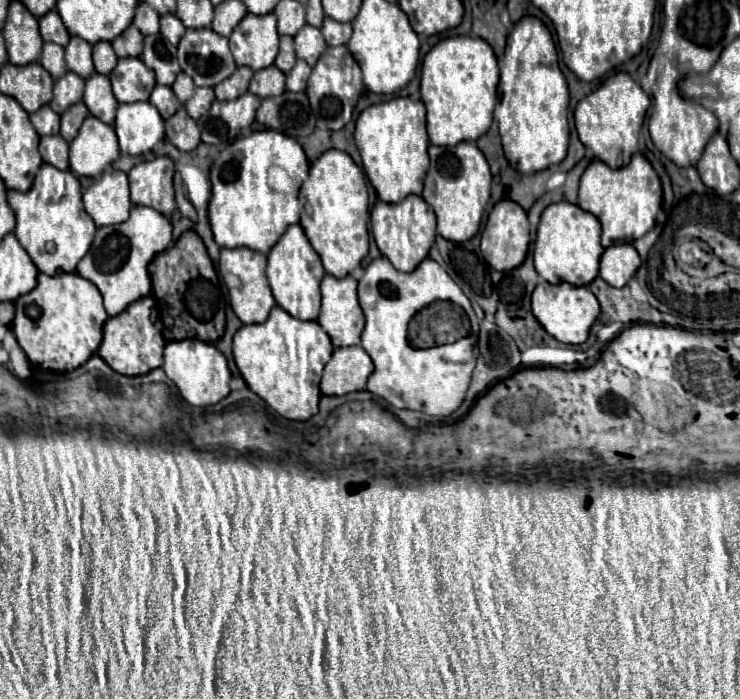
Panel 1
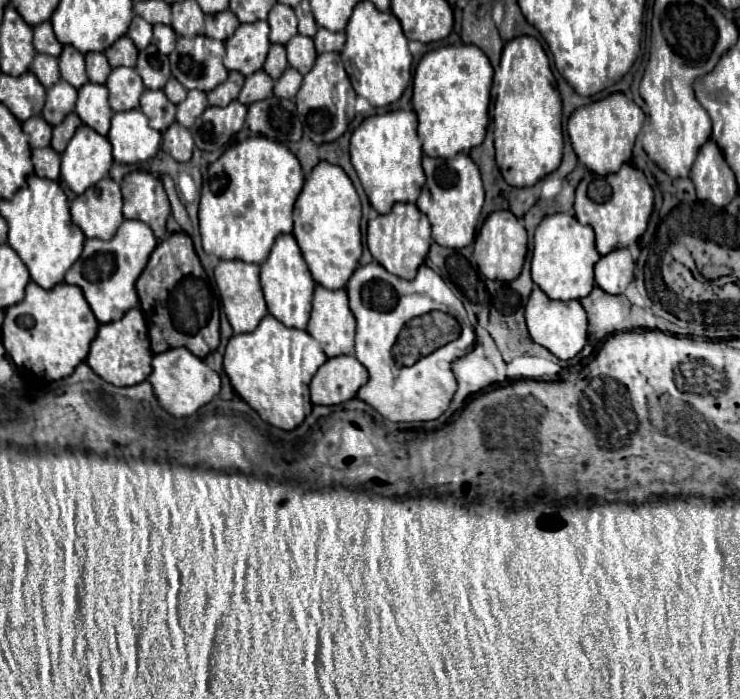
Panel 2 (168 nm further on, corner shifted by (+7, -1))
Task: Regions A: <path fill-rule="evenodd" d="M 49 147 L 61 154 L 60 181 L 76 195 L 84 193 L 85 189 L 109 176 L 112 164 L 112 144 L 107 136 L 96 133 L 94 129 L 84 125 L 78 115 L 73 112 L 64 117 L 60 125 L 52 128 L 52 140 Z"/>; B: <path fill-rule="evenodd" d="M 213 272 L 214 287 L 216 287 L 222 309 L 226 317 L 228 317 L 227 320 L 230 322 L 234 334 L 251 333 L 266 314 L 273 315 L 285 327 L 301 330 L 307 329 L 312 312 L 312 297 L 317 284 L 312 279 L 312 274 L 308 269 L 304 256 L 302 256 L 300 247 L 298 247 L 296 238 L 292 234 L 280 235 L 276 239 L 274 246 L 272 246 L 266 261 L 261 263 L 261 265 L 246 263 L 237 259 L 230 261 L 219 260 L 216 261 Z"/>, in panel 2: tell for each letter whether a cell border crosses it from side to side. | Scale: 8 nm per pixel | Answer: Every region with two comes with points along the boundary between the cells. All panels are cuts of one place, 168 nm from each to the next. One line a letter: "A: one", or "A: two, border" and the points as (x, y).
A: two, border (83, 124), (73, 133), (61, 154)
B: two, border (261, 265), (259, 273), (260, 287), (269, 313)

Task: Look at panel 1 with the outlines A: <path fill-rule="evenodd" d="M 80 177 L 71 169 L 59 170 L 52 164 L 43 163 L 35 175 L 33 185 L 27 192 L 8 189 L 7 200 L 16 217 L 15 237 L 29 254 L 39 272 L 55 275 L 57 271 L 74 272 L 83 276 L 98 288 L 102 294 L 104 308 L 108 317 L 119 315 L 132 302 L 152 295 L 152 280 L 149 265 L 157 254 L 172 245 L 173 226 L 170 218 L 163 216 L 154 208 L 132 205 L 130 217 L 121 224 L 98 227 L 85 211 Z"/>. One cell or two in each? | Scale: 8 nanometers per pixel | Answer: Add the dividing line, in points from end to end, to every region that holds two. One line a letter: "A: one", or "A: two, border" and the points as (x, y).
A: two, border (97, 226), (90, 246), (76, 264), (76, 272)

